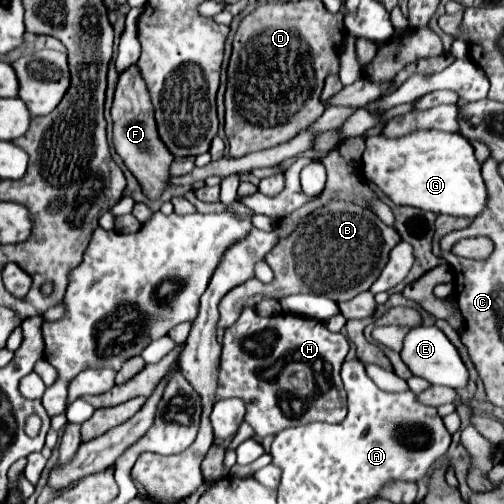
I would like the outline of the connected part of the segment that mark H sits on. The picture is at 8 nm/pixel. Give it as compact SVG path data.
M244 308L240 318L226 330L220 358L220 376L216 398L242 398L246 402L244 420L254 428L258 436L274 436L288 426L300 426L308 422L342 422L346 416L346 396L340 380L340 366L348 354L348 342L342 334L330 332L324 322L276 314L262 318L254 308Z

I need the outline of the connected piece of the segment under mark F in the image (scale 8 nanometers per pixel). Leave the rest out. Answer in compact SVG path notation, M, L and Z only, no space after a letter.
M136 64L128 66L118 78L114 104L112 104L112 122L114 122L112 142L118 156L124 160L128 170L140 182L146 198L158 200L170 184L170 164L174 162L174 156L172 152L168 152L166 144L160 140L154 112L152 112L152 100L148 96L148 86L144 84L144 78L140 76L140 70L136 68Z

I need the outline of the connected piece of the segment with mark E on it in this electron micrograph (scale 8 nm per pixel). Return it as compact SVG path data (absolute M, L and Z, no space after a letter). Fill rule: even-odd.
M418 326L412 328L406 338L404 338L404 348L400 352L404 364L412 370L414 376L420 376L424 380L428 380L430 384L438 384L438 386L448 386L448 388L464 388L468 386L470 374L468 368L464 366L456 346L446 338L446 334L436 328L436 326Z

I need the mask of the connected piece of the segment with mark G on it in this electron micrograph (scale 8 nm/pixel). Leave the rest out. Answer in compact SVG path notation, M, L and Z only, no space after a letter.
M418 130L398 140L372 136L366 140L362 174L378 184L394 204L402 206L416 206L436 214L476 218L488 204L480 162L474 156L472 144L460 134Z

